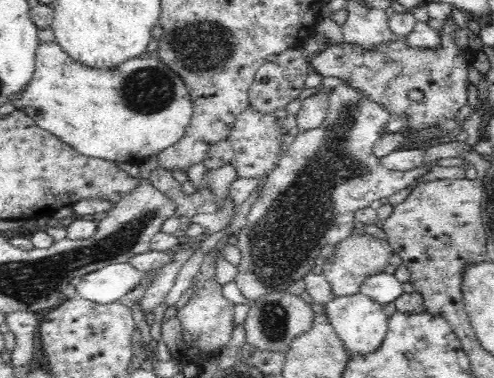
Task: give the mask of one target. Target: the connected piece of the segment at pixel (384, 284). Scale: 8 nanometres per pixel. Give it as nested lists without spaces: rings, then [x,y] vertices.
[[[392,270],[377,275],[371,275],[363,281],[360,291],[363,295],[368,295],[375,303],[387,305],[395,301],[397,297],[403,295],[403,282],[399,282],[392,273]]]

